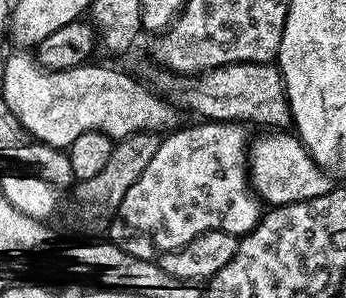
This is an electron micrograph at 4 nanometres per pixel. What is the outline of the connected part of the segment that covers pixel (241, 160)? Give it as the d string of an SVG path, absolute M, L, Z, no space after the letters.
M204 120L202 123L195 124L199 125L191 125L187 130L180 127L168 132L159 142L157 155L153 155L153 159L149 159L149 167L145 167L145 171L141 171L141 179L137 179L137 183L133 183L133 187L129 187L129 191L125 191L125 199L121 199L121 207L117 207L117 215L112 219L109 230L111 244L121 247L121 251L125 251L137 259L155 261L163 253L173 251L177 247L185 247L185 243L197 239L197 235L201 235L205 231L225 231L240 238L243 234L253 231L253 227L257 227L261 216L261 202L255 196L255 190L251 188L249 180L249 136L247 137L246 131L243 130L246 128L238 121Z

